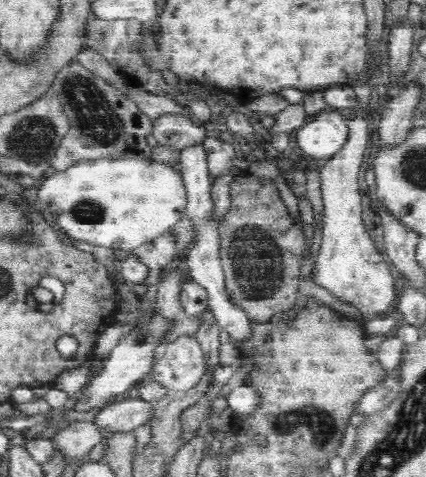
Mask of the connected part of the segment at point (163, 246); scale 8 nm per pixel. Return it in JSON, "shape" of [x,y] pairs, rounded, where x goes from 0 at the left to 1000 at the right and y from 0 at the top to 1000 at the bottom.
{"shape":[[[399,482],[380,497],[329,514],[310,526],[310,532],[347,560],[347,579],[343,579],[336,602],[350,602],[373,591],[385,566],[411,541],[415,524],[411,512],[408,493]]]}

